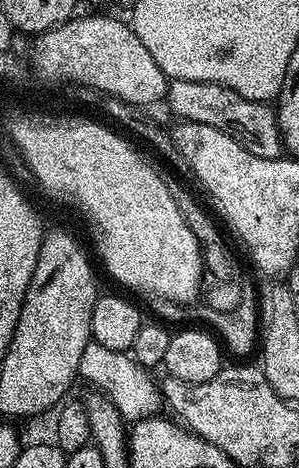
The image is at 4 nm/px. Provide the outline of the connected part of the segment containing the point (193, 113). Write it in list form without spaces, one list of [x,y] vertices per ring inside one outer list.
[[[170,80],[164,104],[178,115],[179,121],[191,120],[228,134],[233,140],[240,142],[240,146],[244,146],[248,154],[273,160],[283,155],[282,135],[278,129],[278,113],[269,103],[244,98],[236,90],[223,84]]]

